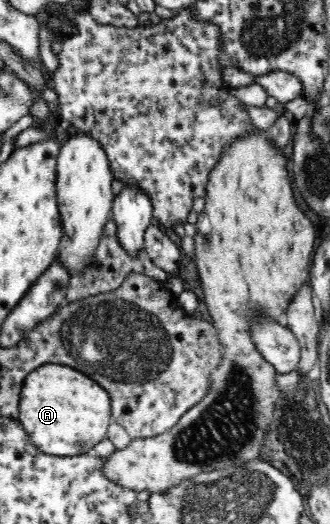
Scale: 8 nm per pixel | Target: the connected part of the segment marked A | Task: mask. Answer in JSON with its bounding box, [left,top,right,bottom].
[19,364,111,456]

